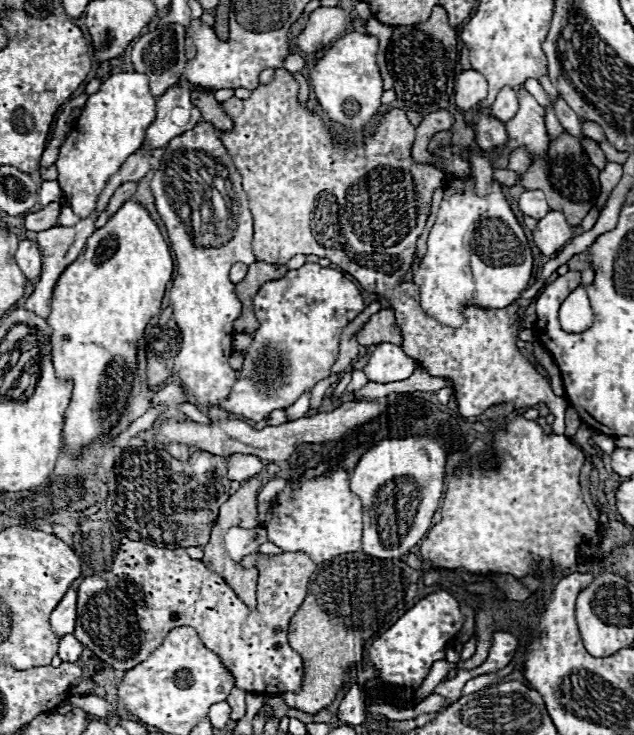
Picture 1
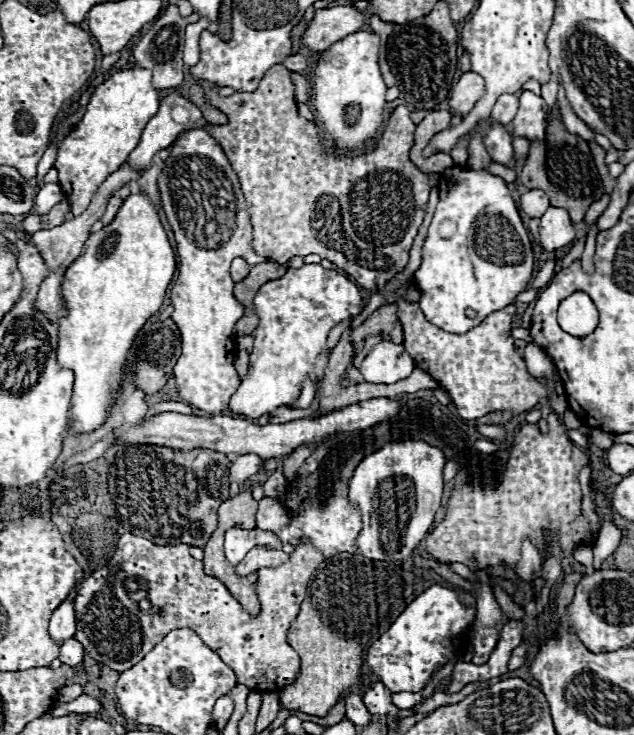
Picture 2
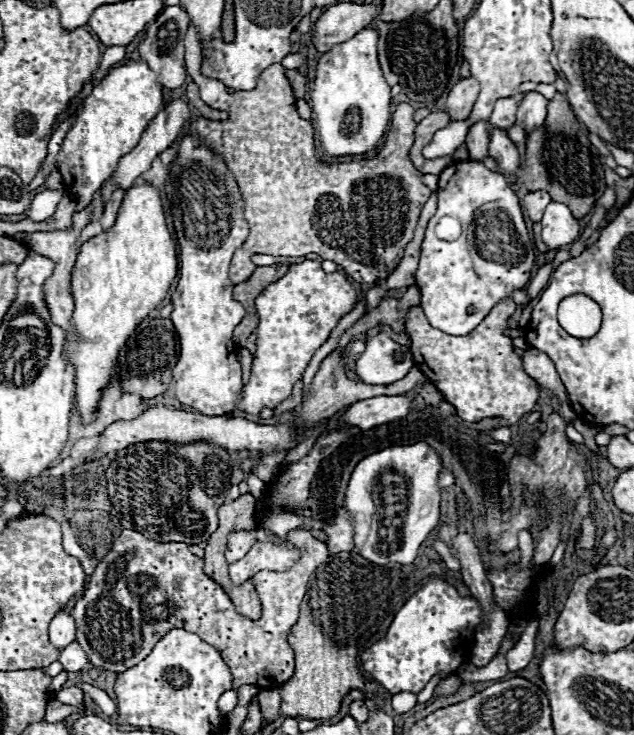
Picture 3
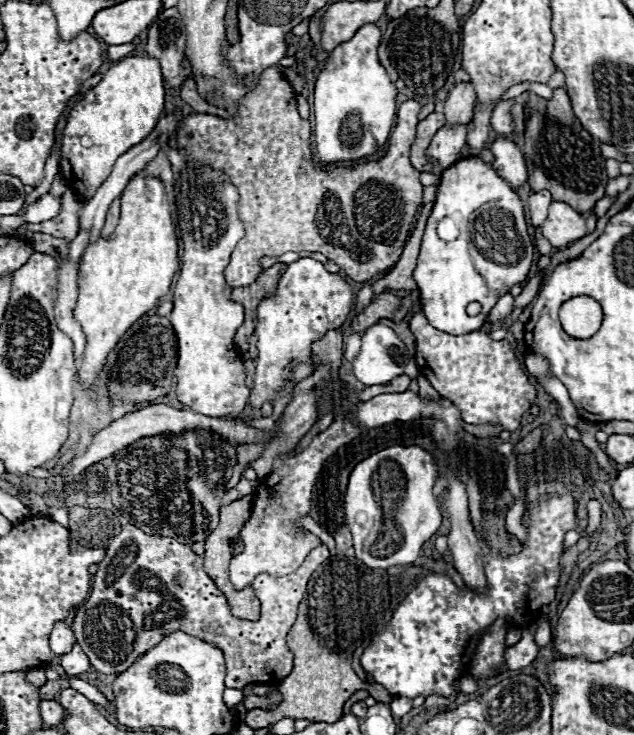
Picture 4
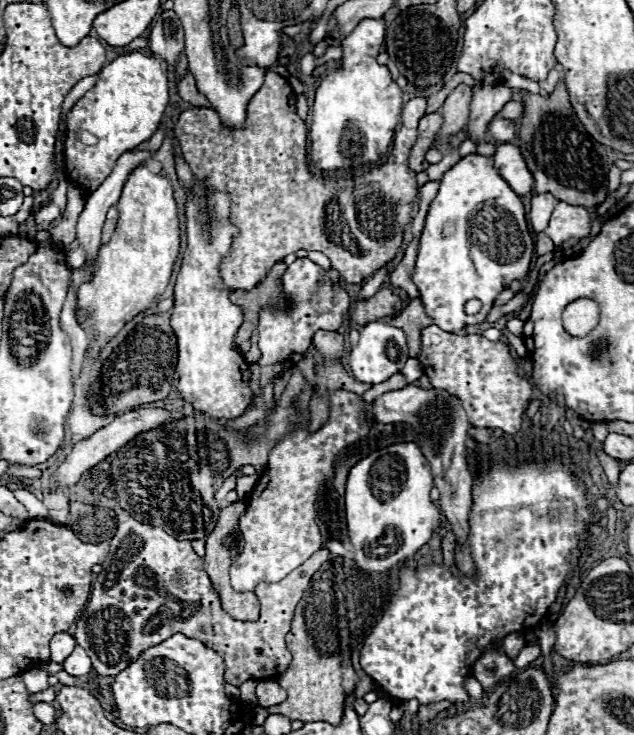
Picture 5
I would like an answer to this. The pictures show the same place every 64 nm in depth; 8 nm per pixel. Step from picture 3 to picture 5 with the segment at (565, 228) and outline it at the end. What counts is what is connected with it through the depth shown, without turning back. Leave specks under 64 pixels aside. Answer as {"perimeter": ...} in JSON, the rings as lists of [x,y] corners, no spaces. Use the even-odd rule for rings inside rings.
{"perimeter":[[[560,202],[550,218],[550,224],[546,228],[546,234],[554,240],[554,244],[560,244],[572,236],[586,236],[590,232],[590,210],[584,206],[570,206],[566,202]]]}

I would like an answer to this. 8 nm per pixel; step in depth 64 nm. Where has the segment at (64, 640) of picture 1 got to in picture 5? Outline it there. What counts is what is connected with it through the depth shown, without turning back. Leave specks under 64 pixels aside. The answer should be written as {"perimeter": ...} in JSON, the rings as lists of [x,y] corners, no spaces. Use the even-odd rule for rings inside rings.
{"perimeter":[[[78,646],[66,660],[64,660],[64,670],[72,676],[86,676],[92,670],[92,662],[88,658],[88,654]]]}

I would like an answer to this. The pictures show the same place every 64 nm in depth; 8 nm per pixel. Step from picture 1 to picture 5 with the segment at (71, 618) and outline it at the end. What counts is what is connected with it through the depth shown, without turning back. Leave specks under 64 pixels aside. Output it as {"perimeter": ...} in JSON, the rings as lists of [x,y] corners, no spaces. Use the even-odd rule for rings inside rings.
{"perimeter":[[[56,634],[52,640],[50,640],[50,662],[54,664],[62,664],[70,654],[72,650],[76,648],[76,640],[70,636],[70,634]]]}

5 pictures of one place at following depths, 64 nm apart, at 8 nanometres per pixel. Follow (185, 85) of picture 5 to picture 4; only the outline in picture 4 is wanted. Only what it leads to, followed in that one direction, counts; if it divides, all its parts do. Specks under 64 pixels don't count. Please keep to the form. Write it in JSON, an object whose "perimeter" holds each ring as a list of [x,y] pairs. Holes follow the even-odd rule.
{"perimeter":[[[186,78],[184,84],[180,86],[180,96],[186,104],[190,104],[194,108],[194,112],[208,112],[208,114],[216,114],[220,118],[228,118],[228,112],[224,112],[222,108],[216,108],[212,104],[208,104],[198,92],[196,92],[196,82],[192,78]]]}

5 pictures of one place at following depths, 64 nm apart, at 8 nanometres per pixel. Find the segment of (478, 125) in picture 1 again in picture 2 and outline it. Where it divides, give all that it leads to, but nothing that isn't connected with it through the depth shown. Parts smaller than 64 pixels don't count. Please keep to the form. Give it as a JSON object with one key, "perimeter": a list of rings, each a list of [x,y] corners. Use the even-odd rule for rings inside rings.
{"perimeter":[[[490,124],[488,128],[484,128],[484,144],[494,162],[502,166],[508,166],[512,162],[512,136],[506,132],[502,124]]]}

